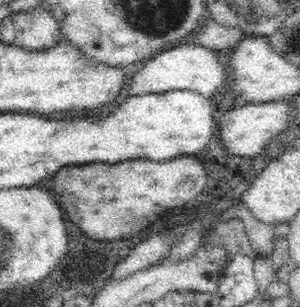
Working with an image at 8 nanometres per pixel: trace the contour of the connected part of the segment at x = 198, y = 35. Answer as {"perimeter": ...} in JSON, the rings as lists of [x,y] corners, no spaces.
{"perimeter":[[[204,16],[198,28],[181,42],[194,47],[202,47],[212,52],[222,49],[232,50],[242,40],[243,32],[236,28],[226,28],[209,16]]]}

